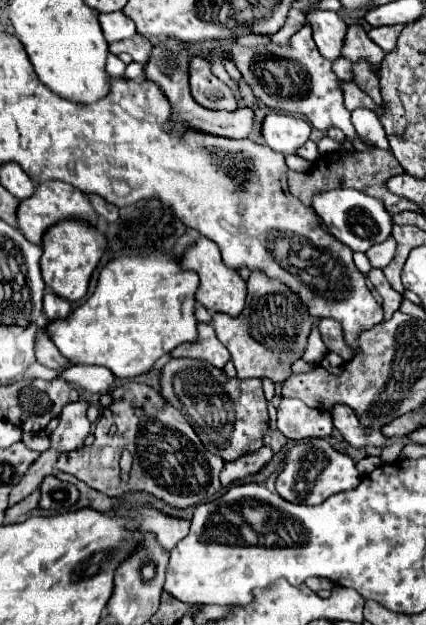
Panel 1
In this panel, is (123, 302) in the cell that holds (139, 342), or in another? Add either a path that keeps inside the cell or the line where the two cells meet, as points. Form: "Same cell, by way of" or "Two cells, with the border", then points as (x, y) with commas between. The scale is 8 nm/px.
Same cell, by way of (141, 316)

